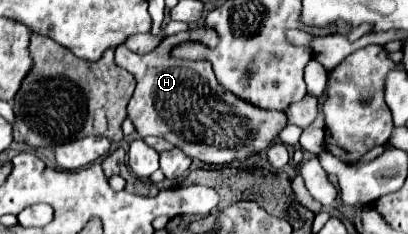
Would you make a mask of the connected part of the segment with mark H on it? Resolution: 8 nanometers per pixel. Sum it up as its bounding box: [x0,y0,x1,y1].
[115,27,287,165]

